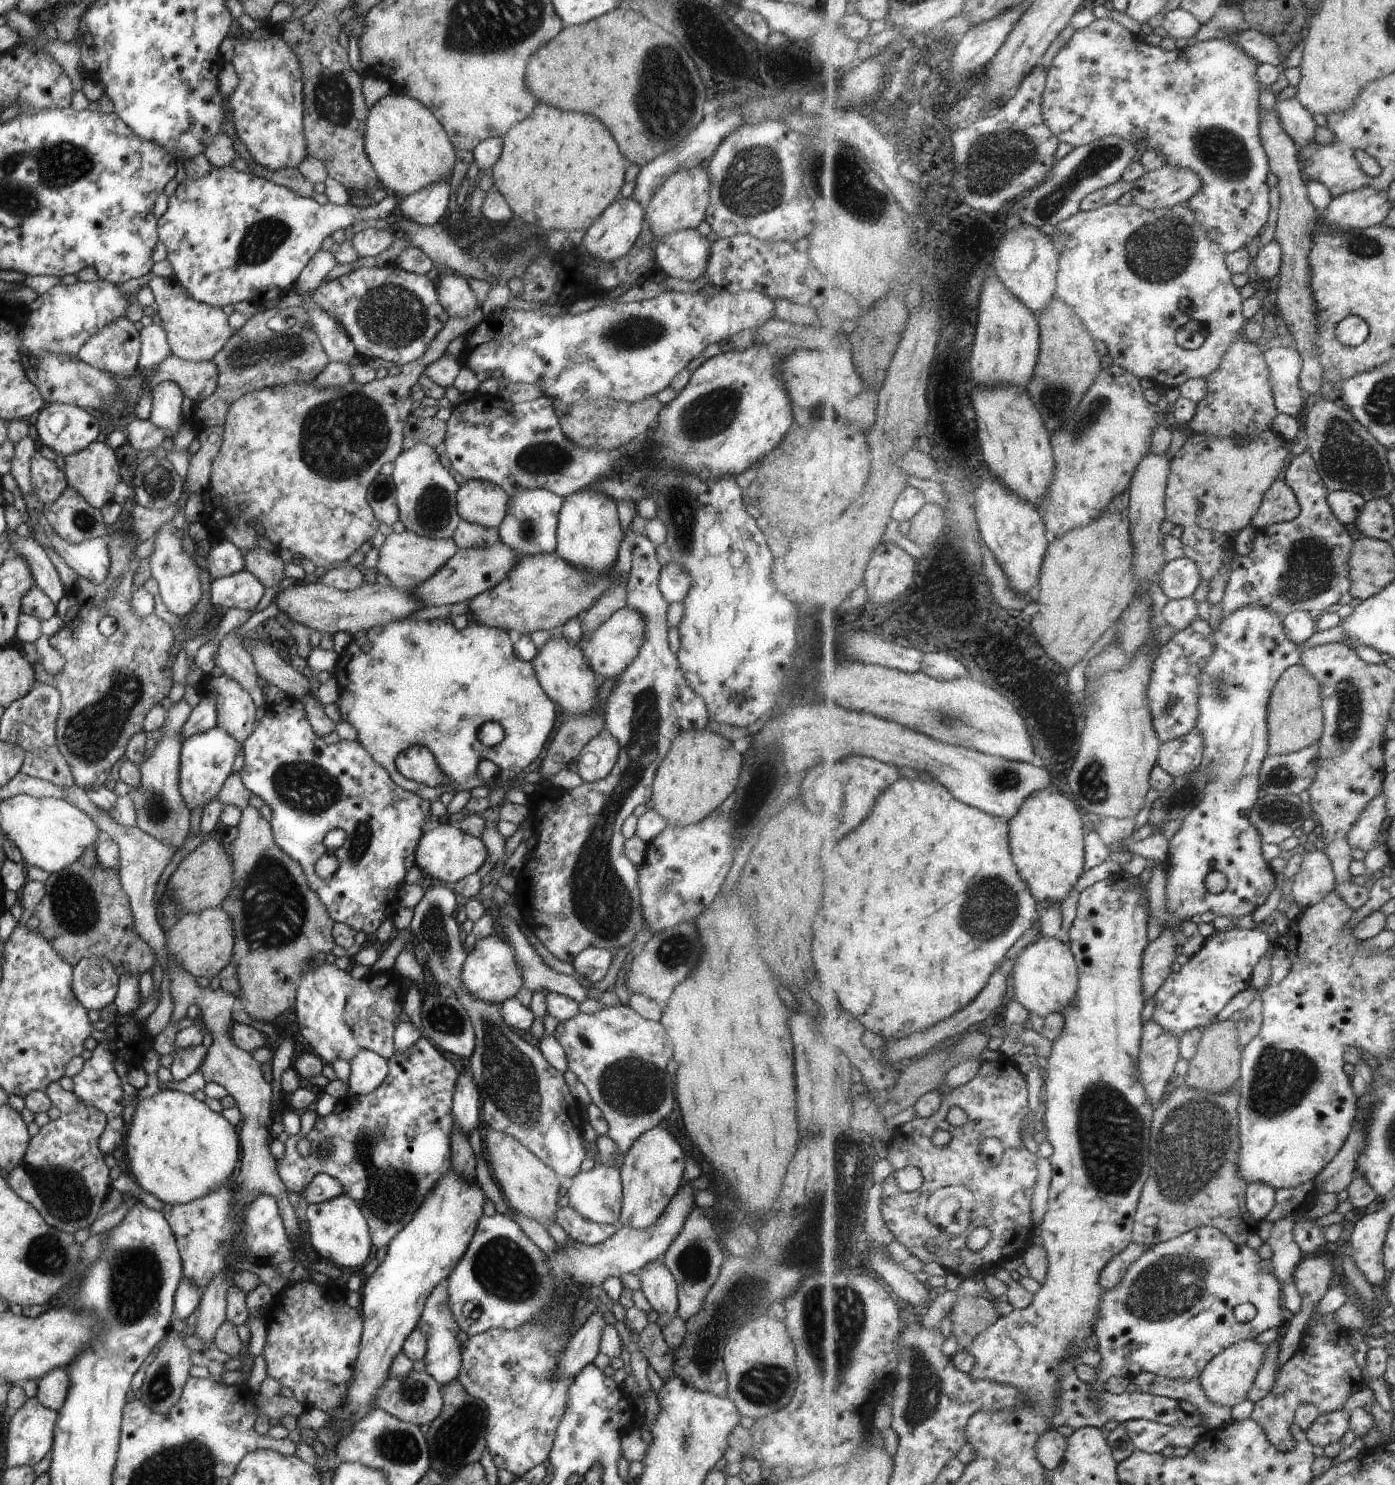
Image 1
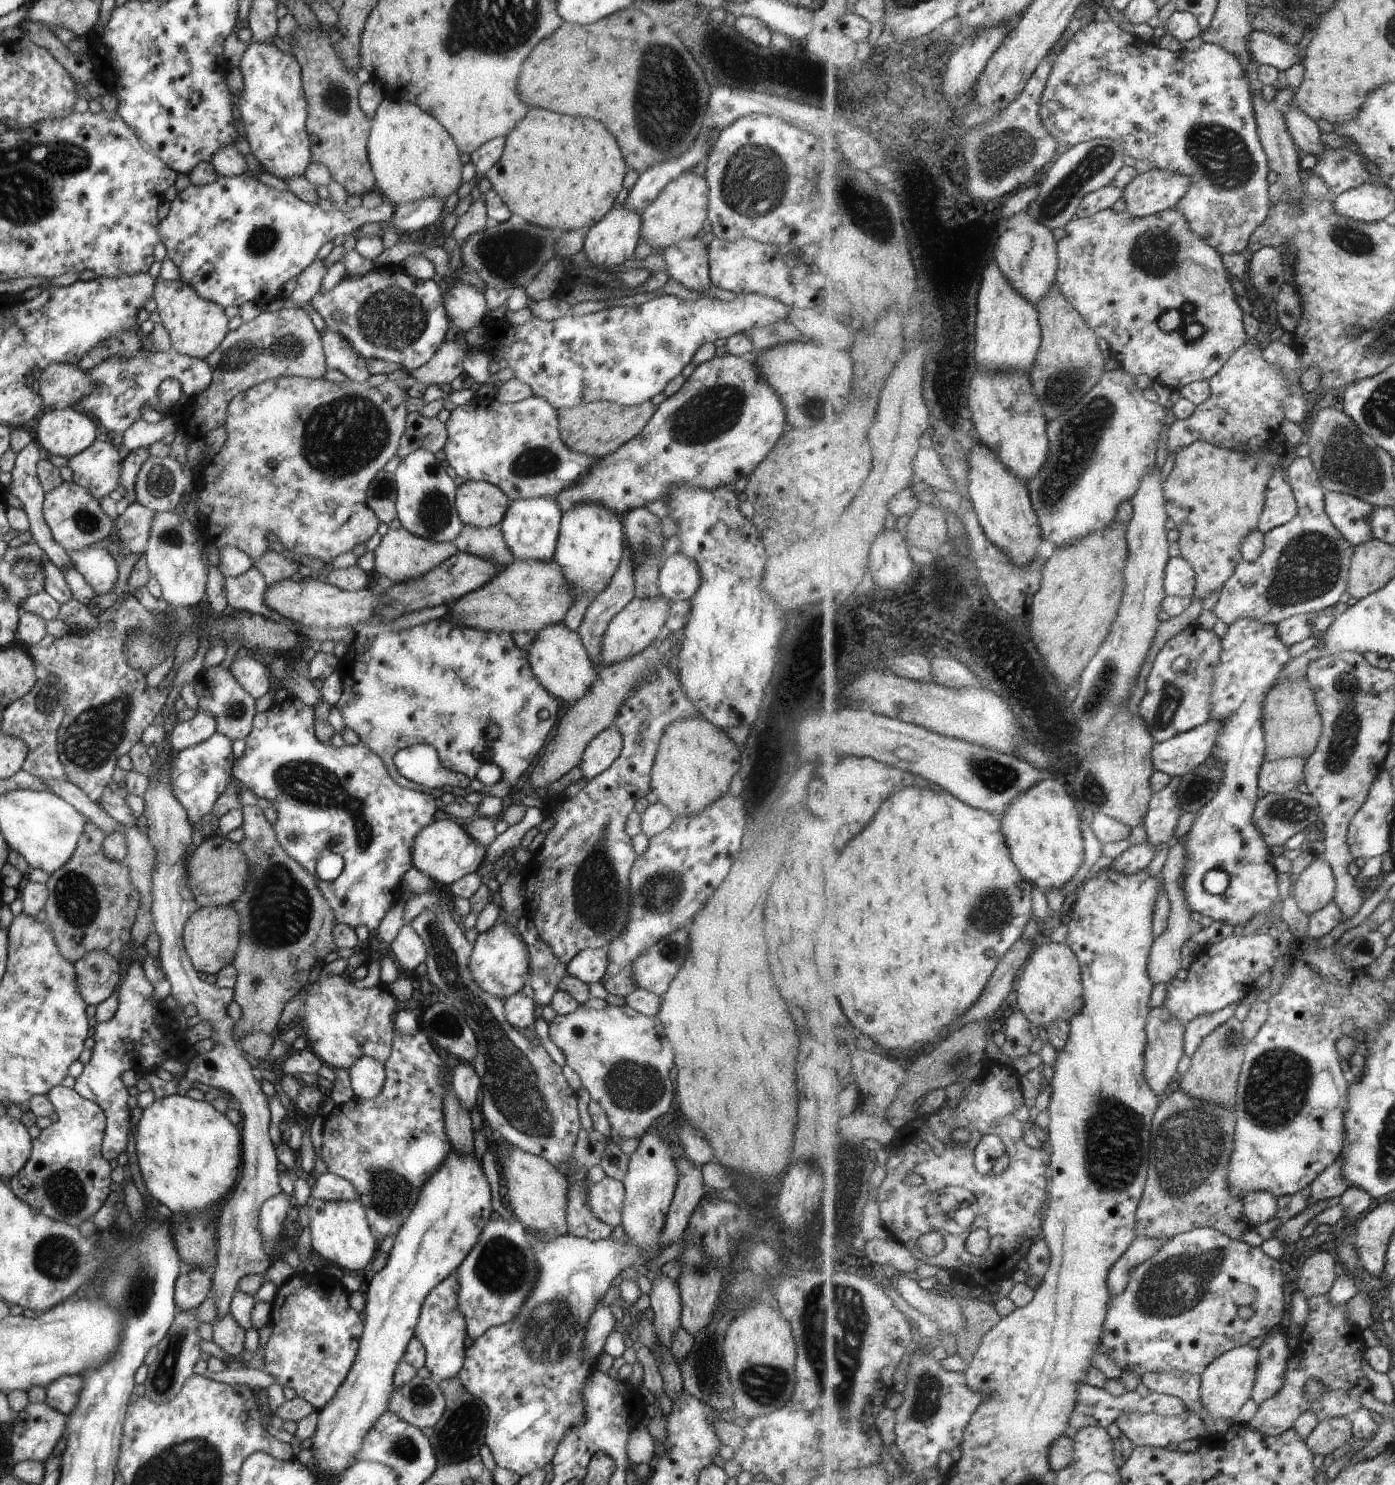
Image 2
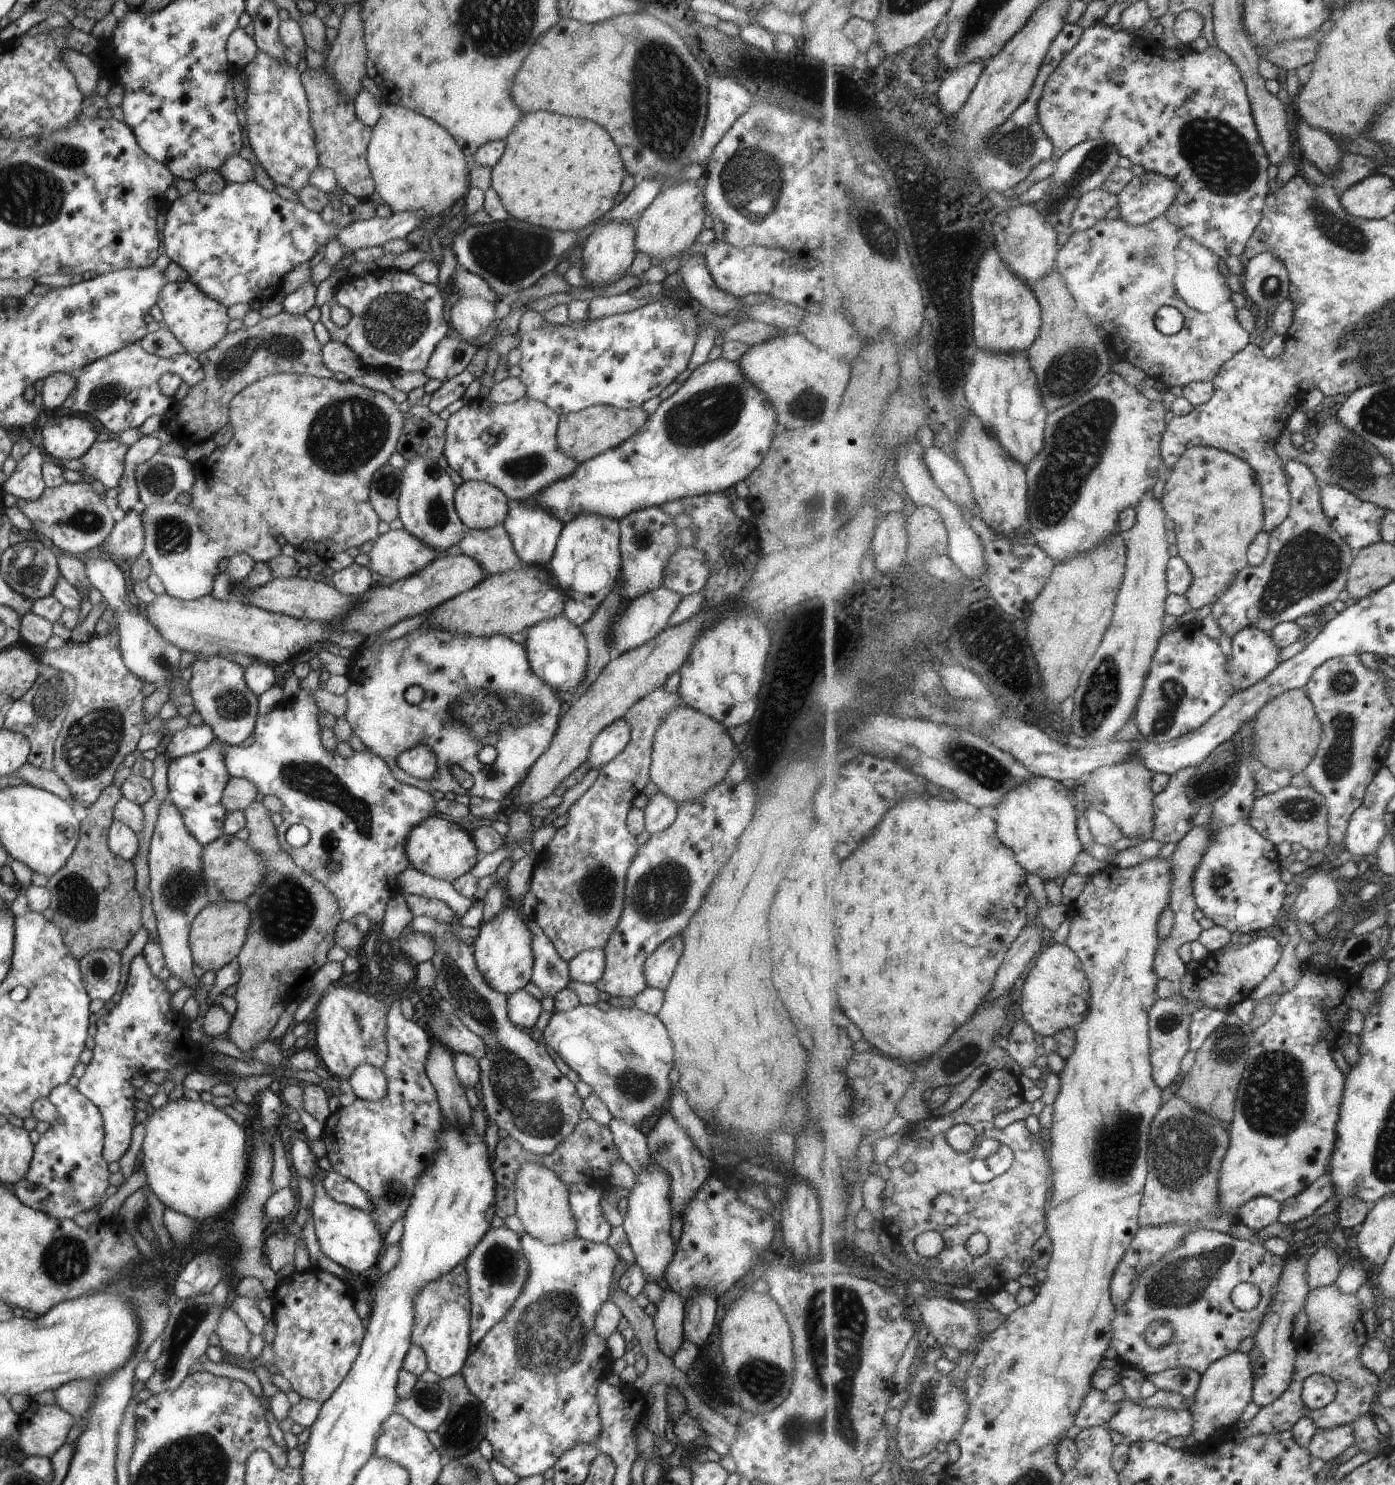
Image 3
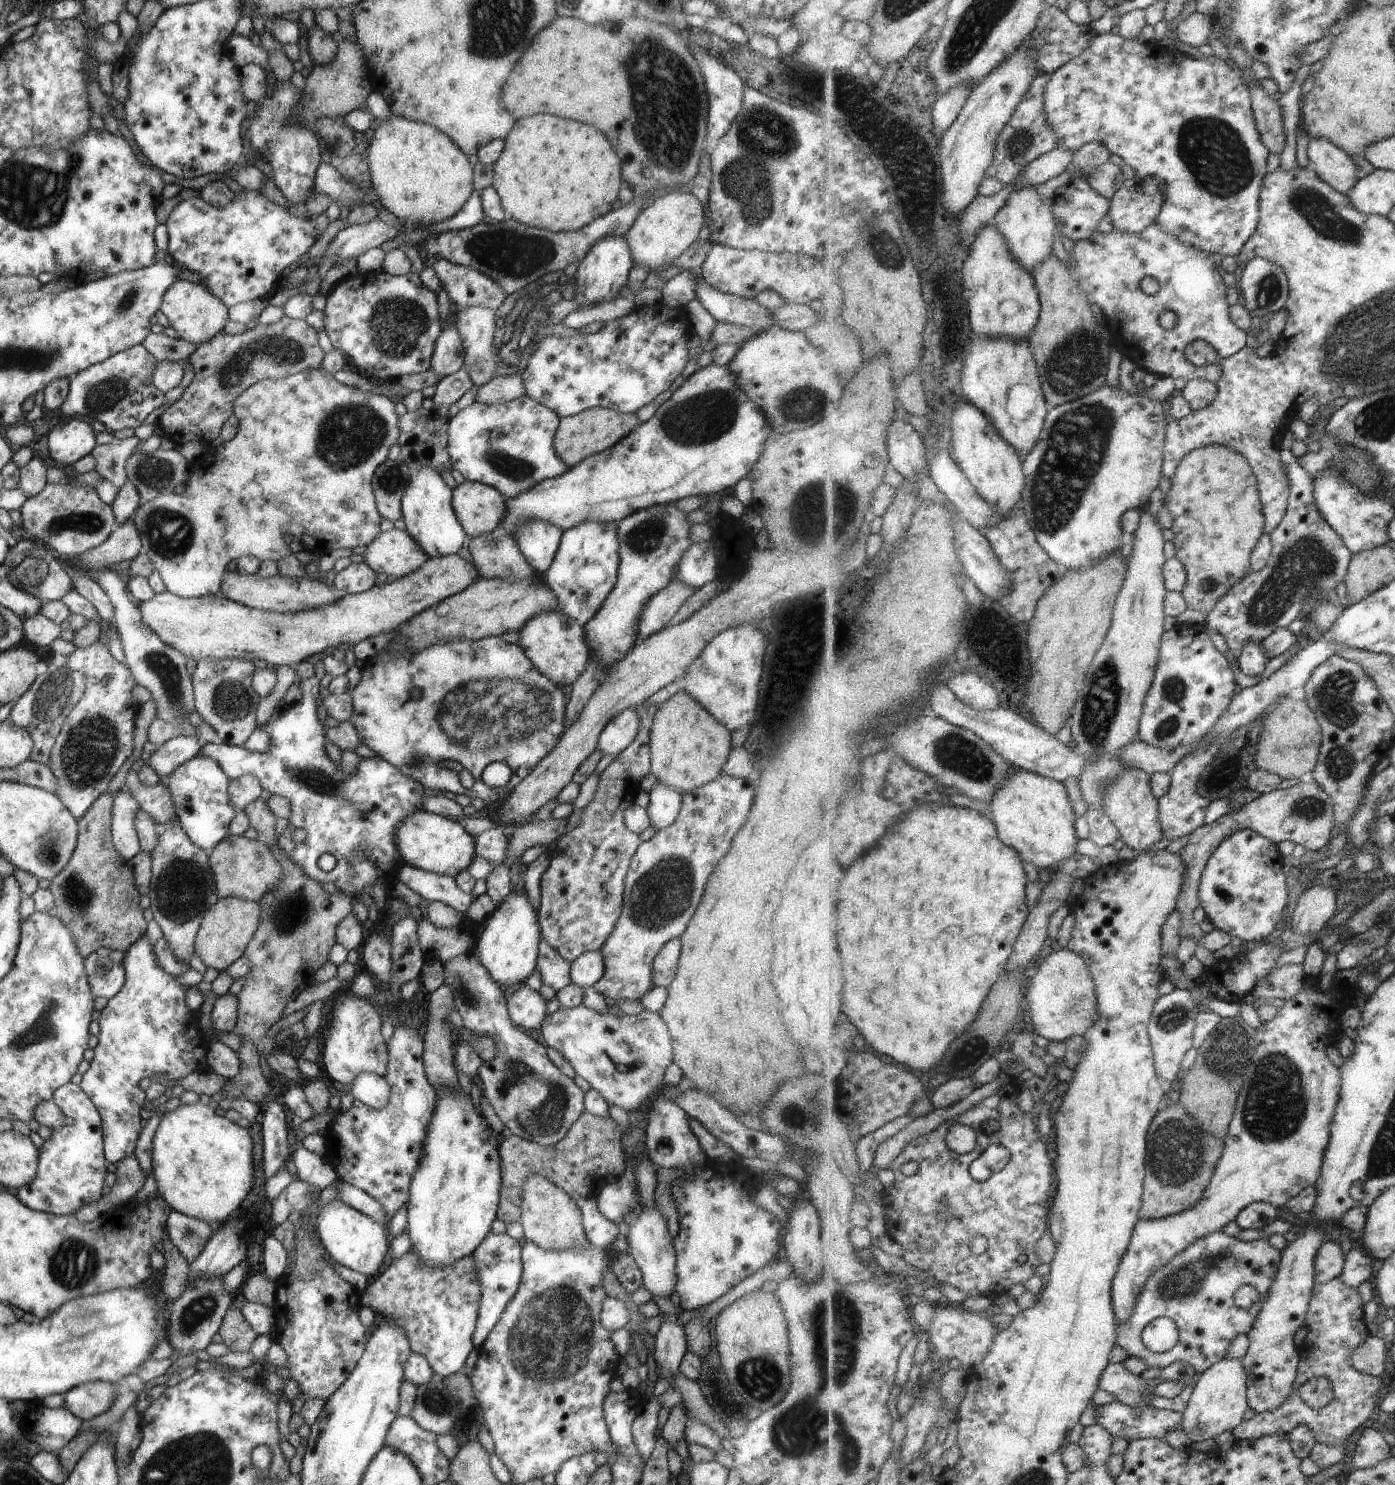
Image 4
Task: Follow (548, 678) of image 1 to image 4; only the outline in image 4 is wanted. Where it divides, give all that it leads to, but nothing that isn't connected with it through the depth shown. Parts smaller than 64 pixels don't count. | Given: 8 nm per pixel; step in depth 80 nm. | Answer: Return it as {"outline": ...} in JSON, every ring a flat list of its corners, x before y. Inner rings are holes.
{"outline":[[557,610,543,611,532,616,518,628,517,633,517,644,522,647,531,664,558,687,571,684,583,672,590,658,586,634,581,624]]}

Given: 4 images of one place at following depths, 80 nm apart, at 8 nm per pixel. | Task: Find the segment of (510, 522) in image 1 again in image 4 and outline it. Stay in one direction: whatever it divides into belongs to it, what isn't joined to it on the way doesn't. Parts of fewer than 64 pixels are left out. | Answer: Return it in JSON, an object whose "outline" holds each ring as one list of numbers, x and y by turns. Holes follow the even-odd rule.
{"outline":[[531,519,516,527,513,538,527,564,537,574,543,575,553,562,553,555,557,550,561,535,560,528]]}

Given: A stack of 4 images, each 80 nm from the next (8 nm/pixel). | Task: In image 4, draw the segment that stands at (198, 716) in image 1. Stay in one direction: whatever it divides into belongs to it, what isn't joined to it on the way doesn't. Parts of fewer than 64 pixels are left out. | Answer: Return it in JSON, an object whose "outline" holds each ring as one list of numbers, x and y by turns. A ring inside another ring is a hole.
{"outline":[[194,735,173,737,157,745,145,764,157,773,160,780,165,781,177,765,197,755,202,744]]}

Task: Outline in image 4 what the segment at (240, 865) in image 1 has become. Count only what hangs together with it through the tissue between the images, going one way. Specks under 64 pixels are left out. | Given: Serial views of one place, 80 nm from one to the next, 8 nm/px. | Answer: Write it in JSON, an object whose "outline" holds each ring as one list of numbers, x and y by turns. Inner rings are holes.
{"outline":[[255,797,255,800,244,806,243,811,248,816,249,826,257,831,258,840,265,843,272,850,274,857,280,862,282,877,280,878,280,882,276,883,276,886,271,891,265,893,257,901,260,908,259,924,251,940,247,943,243,954,250,969,243,977,245,980,243,988,236,995,238,1015,234,1026,241,1036,241,1047,236,1052,240,1060,240,1069,233,1078,227,1079,218,1091,222,1099,243,1099,260,1107,267,1098,272,1098,269,1091,270,1080,266,1079,261,1073,261,1069,259,1069,259,1057,257,1055,259,1054,261,1042,272,1031,273,1024,281,1018,283,1007,287,1000,289,1000,289,996,293,994,293,990,300,986,309,986,309,984,314,982,314,972,323,963,327,962,327,954,329,954,331,946,335,943,335,927,344,916,347,916,351,912,352,906,352,900,348,894,342,893,339,890,328,889,326,885,322,885,320,882,309,878,289,858,286,858,283,853,279,852,274,843,276,834,273,826,276,818,269,811,265,803,266,801,261,799,261,797]]}

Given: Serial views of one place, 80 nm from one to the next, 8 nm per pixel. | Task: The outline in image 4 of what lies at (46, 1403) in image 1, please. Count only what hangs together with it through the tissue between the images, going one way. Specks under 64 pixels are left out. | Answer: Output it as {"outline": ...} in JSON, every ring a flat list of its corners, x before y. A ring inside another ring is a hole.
{"outline":[[89,1381,65,1391,63,1406,77,1418,89,1420,105,1412,117,1394,117,1383]]}

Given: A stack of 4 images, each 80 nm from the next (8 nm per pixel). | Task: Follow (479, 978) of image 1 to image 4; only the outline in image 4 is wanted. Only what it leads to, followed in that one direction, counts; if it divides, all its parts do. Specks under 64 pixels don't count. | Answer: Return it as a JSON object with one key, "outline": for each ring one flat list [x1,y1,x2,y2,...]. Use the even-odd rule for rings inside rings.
{"outline":[[524,887,521,890,511,890,492,913,483,920,484,928,477,943,474,943,473,953,479,963,503,990,527,977,536,968,538,940,540,928,536,910,529,903]]}

